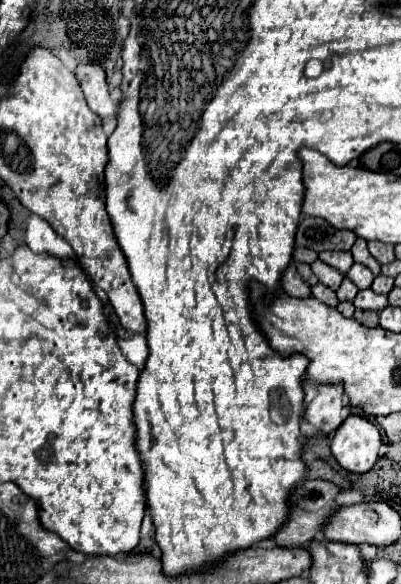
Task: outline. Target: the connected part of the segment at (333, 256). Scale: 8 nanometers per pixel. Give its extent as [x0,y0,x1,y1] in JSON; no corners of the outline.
[320,252,354,274]

